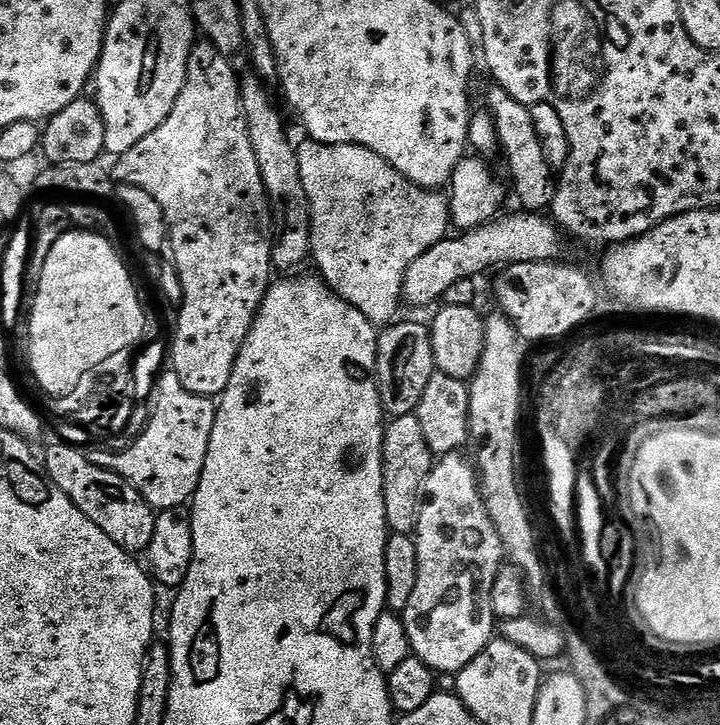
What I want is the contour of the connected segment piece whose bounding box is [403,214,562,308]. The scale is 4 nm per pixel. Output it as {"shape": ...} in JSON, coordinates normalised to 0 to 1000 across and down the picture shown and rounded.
{"shape":[[[750,295],[722,297],[728,298],[696,297],[682,309],[629,324],[608,334],[608,339],[597,339],[597,345],[592,345],[586,356],[575,356],[575,361],[569,361],[569,372],[564,372],[561,385],[560,412],[565,418],[568,414],[578,425],[589,425],[604,414],[615,415],[617,403],[625,400],[631,389],[667,383],[671,375],[678,375],[682,370],[776,360],[781,321],[771,308]]]}

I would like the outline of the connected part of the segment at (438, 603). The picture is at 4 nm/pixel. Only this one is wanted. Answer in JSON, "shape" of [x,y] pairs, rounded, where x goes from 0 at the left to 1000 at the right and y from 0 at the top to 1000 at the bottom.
{"shape":[[[639,626],[610,630],[589,666],[575,735],[581,759],[581,803],[575,803],[575,819],[569,819],[569,830],[558,846],[572,903],[607,930],[642,926],[649,916],[658,913],[658,908],[664,908],[664,902],[669,902],[675,890],[683,887],[686,851],[681,836],[681,814],[692,786],[703,772],[700,750],[692,742],[692,731],[686,731],[686,720],[681,720],[672,690],[667,686],[664,652],[642,630]]]}

